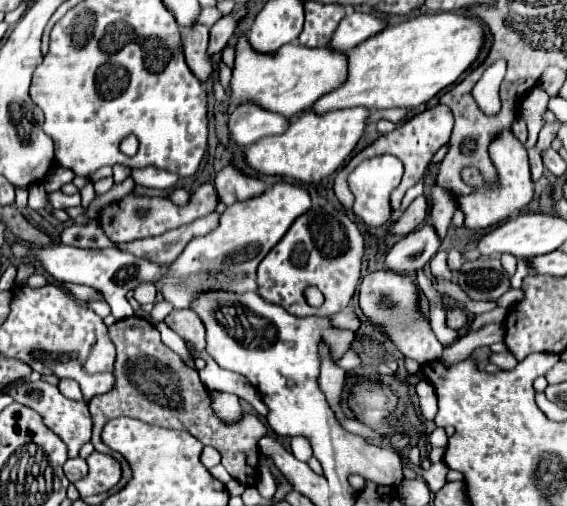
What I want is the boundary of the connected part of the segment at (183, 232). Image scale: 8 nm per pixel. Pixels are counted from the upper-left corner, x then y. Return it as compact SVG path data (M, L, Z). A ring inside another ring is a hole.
M209 214L205 218L197 218L187 226L169 230L161 236L155 238L143 238L143 240L133 240L129 244L119 244L121 250L129 250L137 258L149 258L149 262L161 262L161 266L167 266L173 262L181 250L197 236L207 234L217 226L219 214Z

